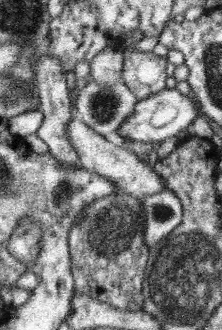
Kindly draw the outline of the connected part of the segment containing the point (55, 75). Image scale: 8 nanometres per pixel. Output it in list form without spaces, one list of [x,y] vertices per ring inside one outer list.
[[[40,59],[36,60],[33,65],[33,72],[35,75],[35,85],[39,91],[40,99],[40,112],[43,114],[42,119],[39,121],[39,126],[35,128],[38,137],[44,141],[49,147],[49,152],[65,166],[82,166],[76,151],[69,142],[67,136],[67,123],[72,118],[70,113],[70,93],[68,86],[66,86],[66,76],[59,59]]]

